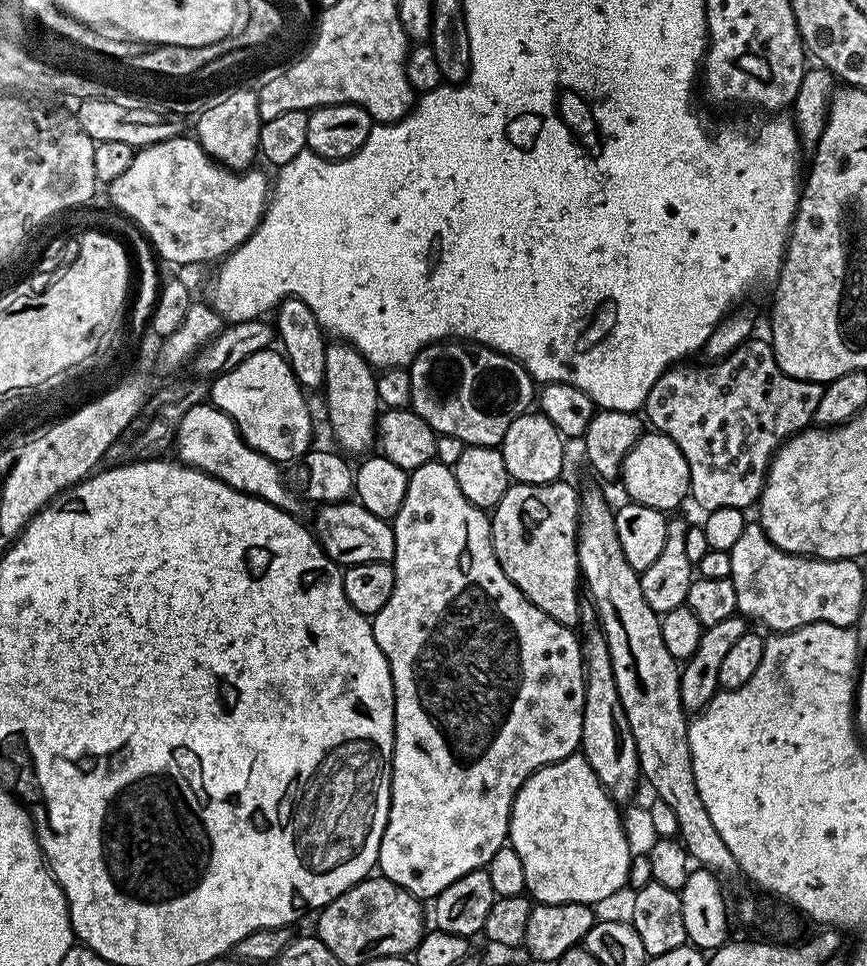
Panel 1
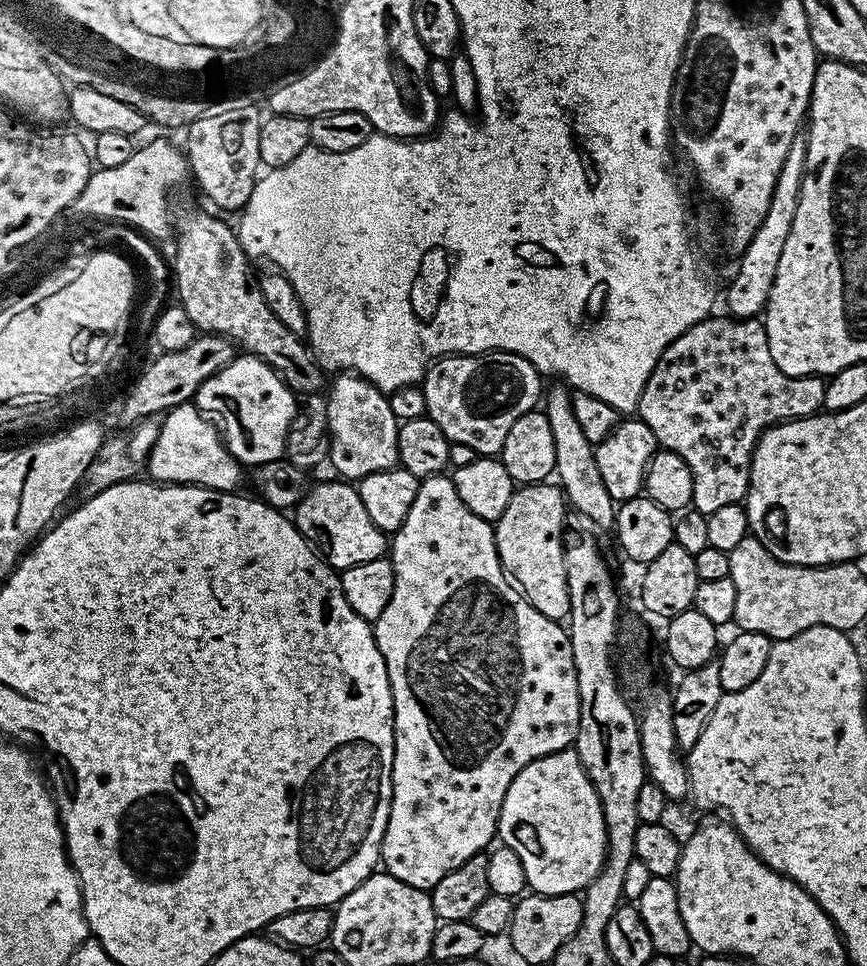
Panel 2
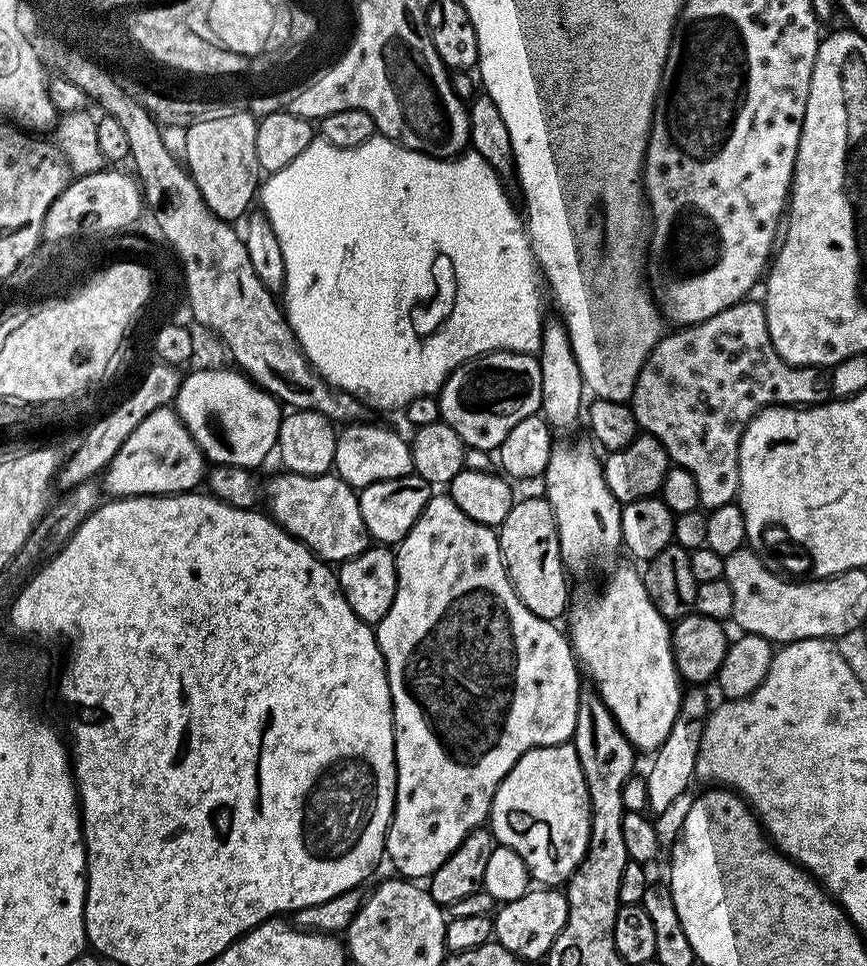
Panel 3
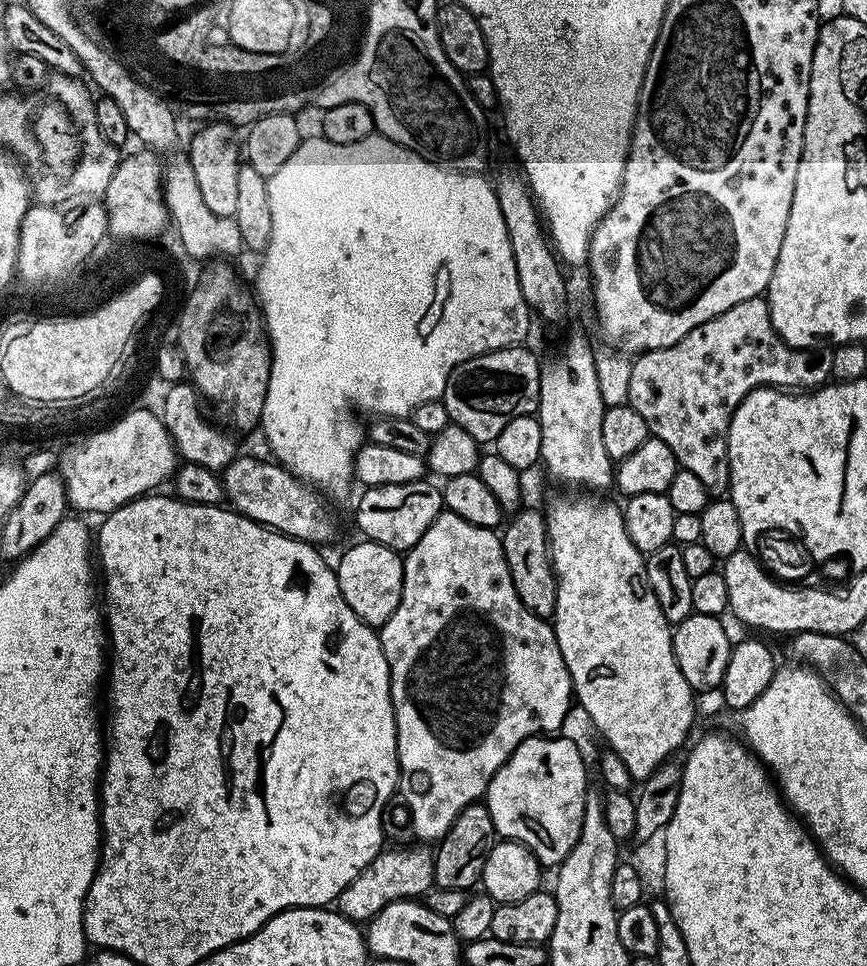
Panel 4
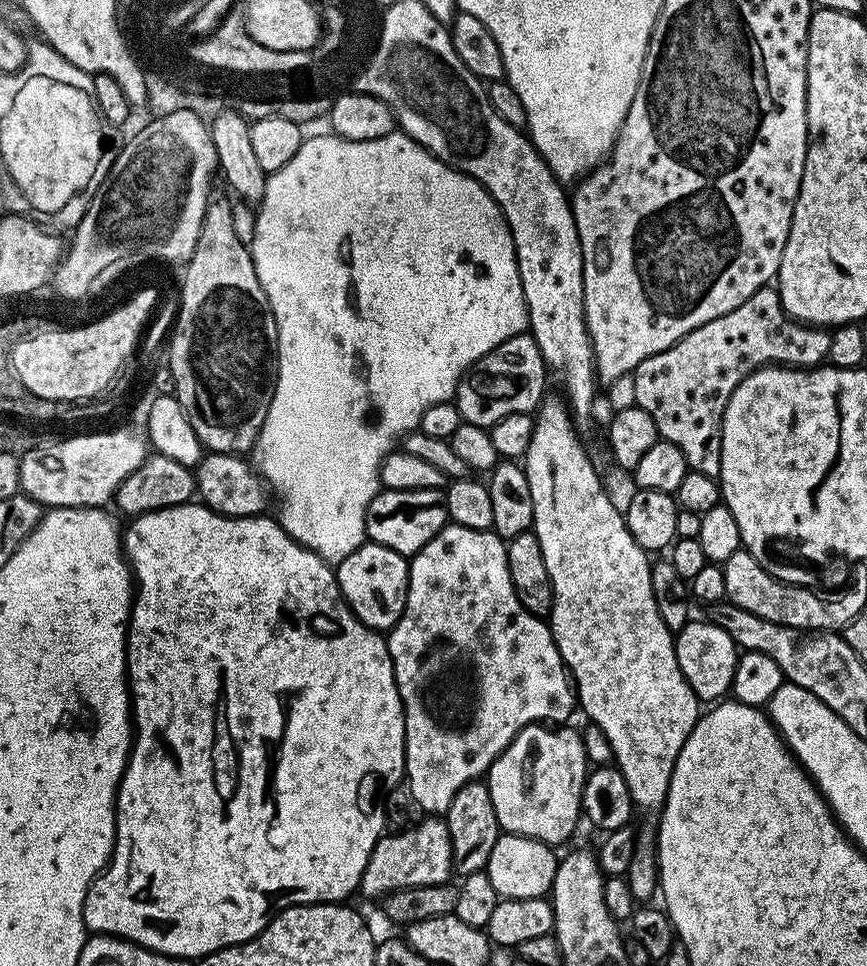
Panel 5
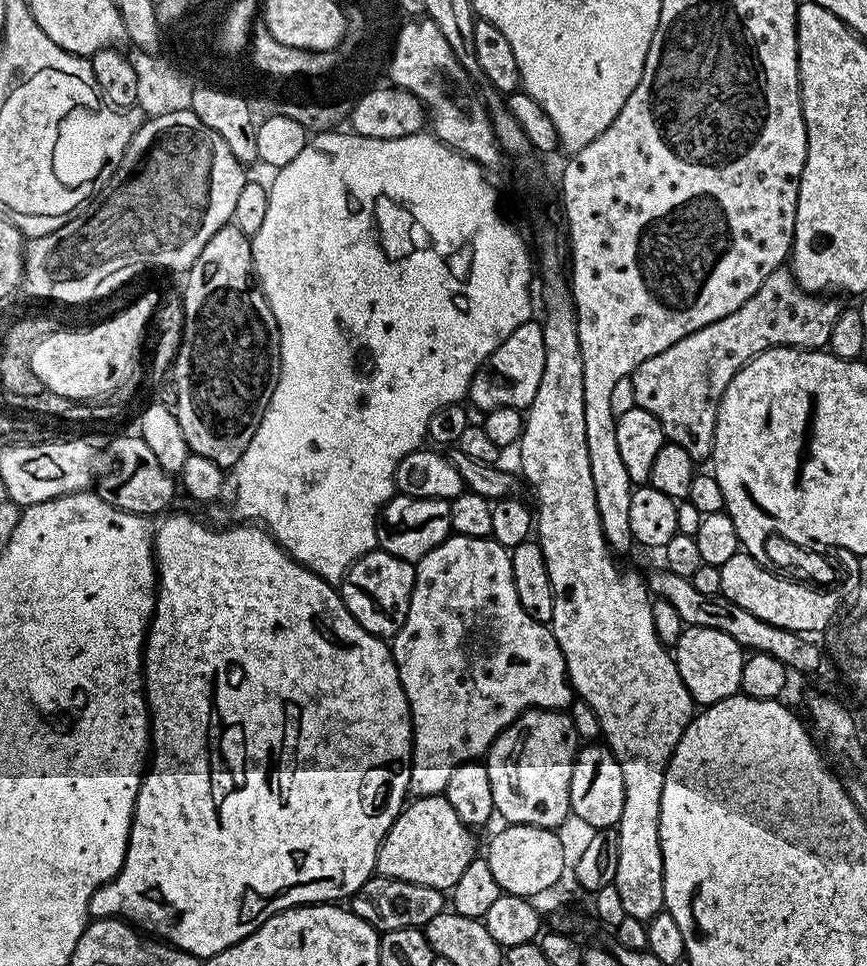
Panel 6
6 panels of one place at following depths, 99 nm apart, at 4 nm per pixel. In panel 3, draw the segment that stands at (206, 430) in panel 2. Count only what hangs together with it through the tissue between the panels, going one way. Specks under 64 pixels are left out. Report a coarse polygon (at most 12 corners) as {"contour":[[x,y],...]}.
{"contour":[[167,406],[102,472],[112,498],[190,492],[206,461]]}

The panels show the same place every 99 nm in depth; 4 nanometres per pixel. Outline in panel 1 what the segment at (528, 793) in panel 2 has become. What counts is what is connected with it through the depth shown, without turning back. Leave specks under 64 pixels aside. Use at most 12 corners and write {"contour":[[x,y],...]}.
{"contour":[[583,754],[539,768],[508,823],[527,895],[596,906],[634,849]]}

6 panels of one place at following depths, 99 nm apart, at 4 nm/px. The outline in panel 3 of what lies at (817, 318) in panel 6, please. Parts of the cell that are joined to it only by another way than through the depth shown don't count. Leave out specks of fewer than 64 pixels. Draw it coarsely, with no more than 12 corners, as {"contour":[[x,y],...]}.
{"contour":[[764,305],[661,335],[630,407],[700,508],[737,499],[761,408],[815,406]]}

